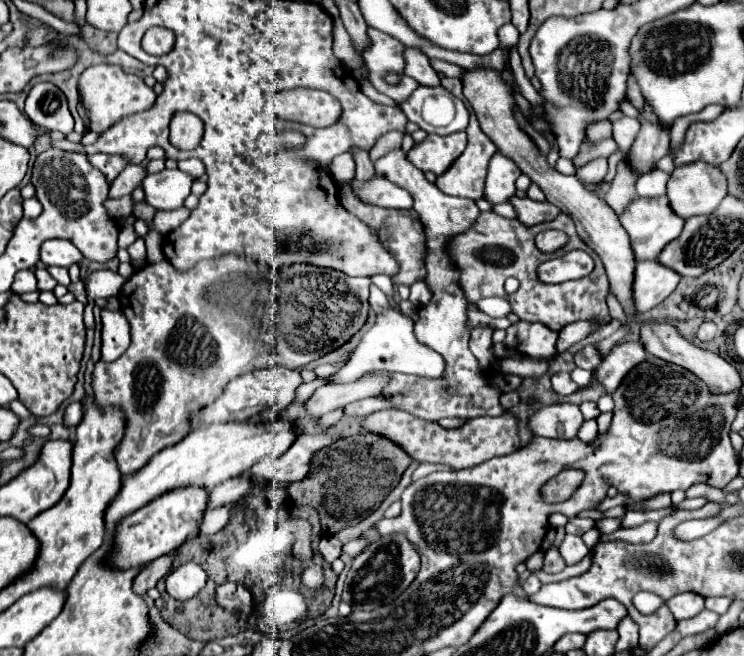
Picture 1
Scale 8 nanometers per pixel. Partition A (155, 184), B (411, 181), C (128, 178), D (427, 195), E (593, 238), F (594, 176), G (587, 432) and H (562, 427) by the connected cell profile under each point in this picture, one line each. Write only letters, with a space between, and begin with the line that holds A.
A
B D
C
E
F
G
H

